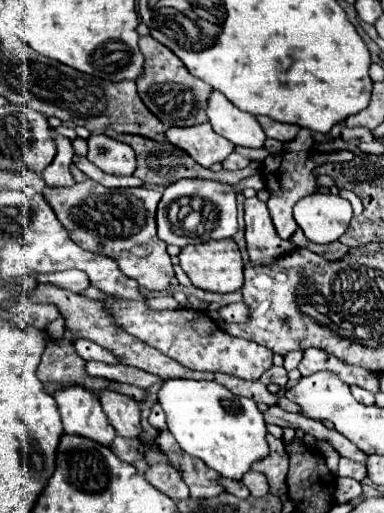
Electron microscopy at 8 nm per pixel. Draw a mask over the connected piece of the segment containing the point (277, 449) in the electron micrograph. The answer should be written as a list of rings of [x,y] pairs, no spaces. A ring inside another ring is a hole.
[[[267,435],[267,443],[269,443],[269,455],[267,459],[259,459],[257,463],[253,463],[251,471],[261,471],[267,475],[271,491],[277,491],[279,495],[287,491],[285,485],[285,477],[287,477],[287,469],[289,469],[289,455],[285,451],[285,445],[281,439],[275,439],[273,435]]]

